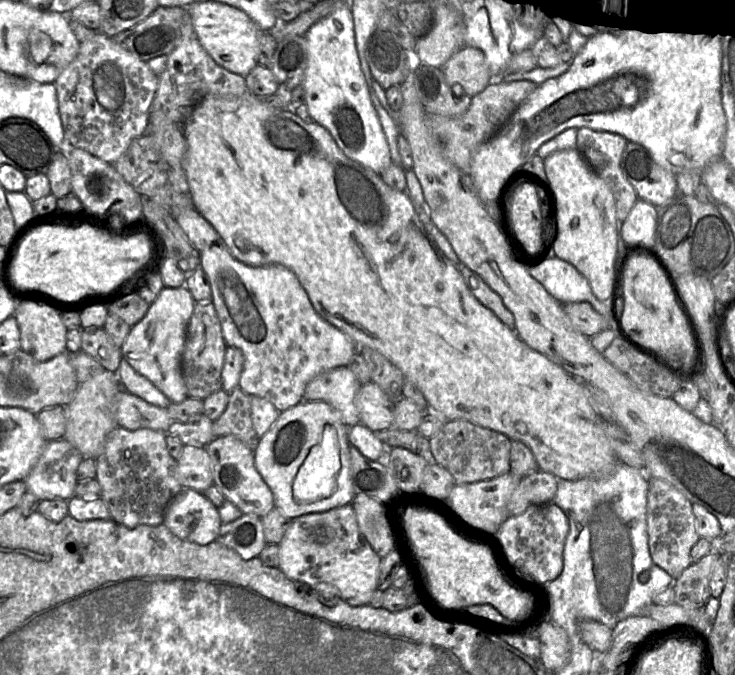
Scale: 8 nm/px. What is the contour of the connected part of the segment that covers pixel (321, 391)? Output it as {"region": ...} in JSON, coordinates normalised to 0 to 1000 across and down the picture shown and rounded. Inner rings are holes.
{"region":[[[464,542],[426,560],[415,575],[414,593],[446,597],[463,613],[467,627],[478,633],[490,627],[486,604],[490,572],[482,551]]]}

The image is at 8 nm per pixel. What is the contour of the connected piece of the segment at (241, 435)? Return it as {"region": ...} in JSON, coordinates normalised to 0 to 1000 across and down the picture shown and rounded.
{"region":[[[321,573],[312,581],[312,594],[302,615],[290,625],[291,649],[317,644],[340,665],[348,665],[352,647],[341,619],[341,587]]]}

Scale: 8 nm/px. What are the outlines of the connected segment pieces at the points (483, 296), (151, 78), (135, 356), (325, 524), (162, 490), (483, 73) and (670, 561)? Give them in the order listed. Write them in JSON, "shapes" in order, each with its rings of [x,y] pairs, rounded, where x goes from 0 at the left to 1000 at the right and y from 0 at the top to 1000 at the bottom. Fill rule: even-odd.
{"shapes":[[[[626,390],[623,399],[646,441],[661,456],[667,458],[690,484],[701,487],[699,468],[686,452],[682,440],[648,403],[642,401],[633,391]]],[[[139,47],[109,62],[103,86],[75,119],[88,207],[127,231],[156,241],[201,187],[216,113],[195,90]]],[[[253,424],[223,425],[204,450],[199,467],[182,483],[169,504],[166,529],[189,554],[204,563],[233,596],[256,590],[248,556],[248,529],[253,490],[265,455],[265,444]]],[[[472,747],[442,759],[415,761],[395,770],[395,776],[378,806],[378,841],[385,850],[396,859],[434,871],[444,880],[452,880],[452,870],[454,870],[463,886],[478,898],[501,896],[506,880],[513,873],[518,827],[491,791],[479,748]]],[[[159,633],[147,644],[139,673],[129,681],[131,711],[137,720],[137,739],[158,775],[171,781],[218,778],[227,750],[250,724],[241,707],[241,683],[227,665],[226,643],[203,634],[174,637]]],[[[629,68],[600,99],[622,142],[646,142],[672,117],[659,79],[641,68]]],[[[882,708],[879,772],[888,833],[917,858],[941,834],[939,816],[952,794],[946,781],[941,747],[920,721],[897,708]]]]}

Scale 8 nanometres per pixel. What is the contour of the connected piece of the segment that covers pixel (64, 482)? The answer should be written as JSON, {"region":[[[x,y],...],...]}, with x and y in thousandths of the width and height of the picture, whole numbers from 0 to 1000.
{"region":[[[90,650],[65,653],[33,710],[37,727],[56,741],[93,742],[102,732],[110,671]]]}

